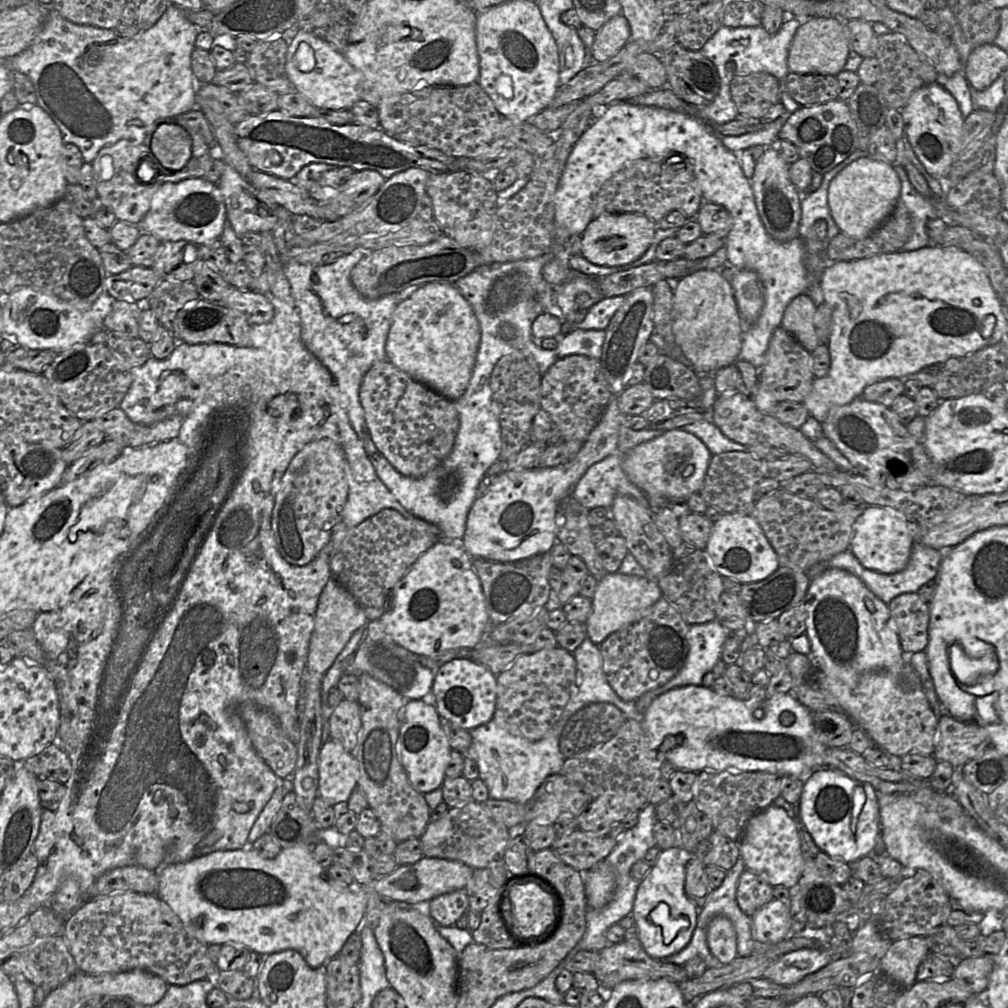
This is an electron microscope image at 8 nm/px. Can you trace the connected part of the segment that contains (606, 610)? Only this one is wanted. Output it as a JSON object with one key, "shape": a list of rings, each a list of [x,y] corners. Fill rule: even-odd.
{"shape":[[[607,573],[598,581],[592,600],[592,610],[585,622],[587,637],[600,645],[610,634],[646,616],[656,601],[662,597],[656,580],[648,577]]]}

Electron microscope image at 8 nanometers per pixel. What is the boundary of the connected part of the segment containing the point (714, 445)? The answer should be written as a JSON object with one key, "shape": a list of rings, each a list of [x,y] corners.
{"shape":[[[699,421],[679,428],[698,437],[712,455],[722,452],[744,451],[749,453],[749,446],[737,443],[726,437],[713,423]]]}

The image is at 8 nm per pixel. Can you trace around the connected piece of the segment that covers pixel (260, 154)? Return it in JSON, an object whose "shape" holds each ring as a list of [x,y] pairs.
{"shape":[[[279,109],[250,115],[235,125],[235,134],[239,148],[253,169],[283,180],[290,180],[311,163],[350,167],[356,172],[374,170],[385,179],[411,167],[422,167],[430,173],[458,171],[453,167],[456,157],[423,144],[404,143],[380,128],[354,123],[336,125],[322,118],[291,116]]]}

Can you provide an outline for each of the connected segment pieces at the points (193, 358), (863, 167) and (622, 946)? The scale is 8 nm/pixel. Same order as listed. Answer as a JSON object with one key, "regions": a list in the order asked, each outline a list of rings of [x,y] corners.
{"regions":[[[[269,297],[269,300],[274,308],[274,317],[269,323],[251,325],[249,346],[247,347],[227,344],[193,345],[177,342],[175,349],[167,358],[159,360],[151,356],[143,365],[131,368],[132,383],[119,408],[135,423],[152,425],[167,419],[168,422],[175,422],[175,420],[179,422],[179,419],[184,419],[184,416],[189,415],[191,409],[194,415],[206,415],[206,417],[211,417],[211,421],[229,411],[243,412],[245,415],[243,468],[216,514],[212,526],[185,576],[174,604],[150,639],[130,679],[118,707],[114,724],[108,734],[103,734],[97,729],[97,707],[105,667],[113,649],[122,617],[121,600],[116,580],[119,569],[129,554],[126,554],[126,551],[122,552],[120,557],[113,561],[108,568],[103,568],[103,574],[83,580],[76,586],[79,594],[68,596],[59,609],[51,610],[51,612],[38,612],[30,629],[48,659],[48,667],[54,676],[56,688],[60,695],[62,711],[68,713],[78,744],[85,744],[85,749],[87,749],[87,753],[85,752],[82,756],[82,750],[75,750],[66,745],[58,734],[52,742],[53,745],[69,756],[72,772],[67,783],[64,783],[66,791],[57,809],[42,809],[39,832],[32,851],[38,859],[38,867],[31,886],[23,895],[29,899],[34,909],[48,904],[60,884],[67,878],[78,880],[81,892],[85,894],[99,876],[118,867],[138,865],[158,871],[163,865],[186,862],[215,851],[251,848],[251,844],[256,839],[268,834],[284,796],[293,790],[293,781],[284,781],[285,778],[278,778],[256,752],[246,725],[239,714],[238,707],[240,704],[251,702],[271,712],[277,718],[285,735],[293,743],[298,743],[300,736],[299,697],[301,678],[307,663],[319,597],[326,583],[332,579],[332,572],[328,570],[328,566],[332,554],[336,550],[336,543],[334,540],[330,540],[318,555],[304,566],[289,564],[277,549],[271,528],[271,514],[282,476],[293,457],[306,444],[324,438],[331,439],[342,449],[347,464],[368,464],[369,458],[349,421],[346,411],[340,406],[340,393],[330,372],[306,348],[302,341],[301,318],[297,308],[276,297]]],[[[863,156],[842,169],[830,182],[828,205],[841,232],[863,239],[876,230],[892,213],[901,192],[901,182],[893,165]]],[[[624,940],[620,943],[610,944],[598,952],[599,960],[593,975],[600,985],[614,989],[624,981],[653,981],[659,979],[671,980],[677,984],[689,980],[683,966],[678,966],[662,960],[651,958],[639,940]]]]}

